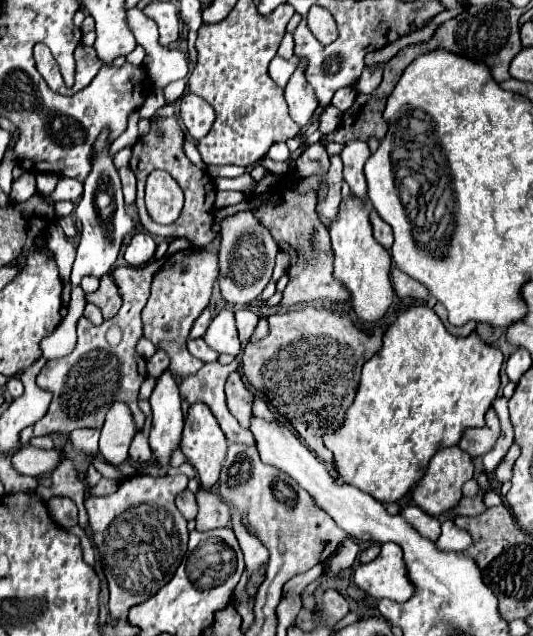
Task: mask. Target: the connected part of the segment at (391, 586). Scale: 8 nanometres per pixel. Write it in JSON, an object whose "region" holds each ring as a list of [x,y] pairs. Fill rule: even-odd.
{"region":[[[384,543],[374,561],[360,565],[354,571],[354,583],[376,599],[386,597],[398,603],[408,601],[416,591],[404,565],[402,549],[396,543]]]}

